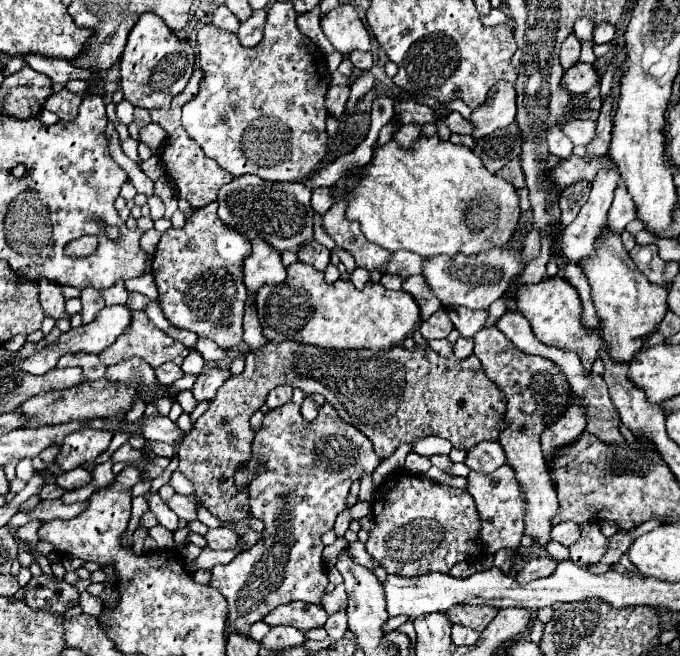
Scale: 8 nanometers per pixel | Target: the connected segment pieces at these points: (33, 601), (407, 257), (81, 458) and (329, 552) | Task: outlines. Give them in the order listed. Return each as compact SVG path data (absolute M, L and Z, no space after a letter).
M45 574L31 578L25 586L25 600L31 604L31 608L51 608L51 612L65 614L77 602L77 598L79 594L75 586Z
M395 252L385 270L389 274L399 274L401 278L407 278L411 274L421 274L423 266L425 266L425 260L419 256L411 252Z
M107 430L71 432L71 436L67 436L67 440L63 442L55 462L63 470L73 470L83 462L93 462L101 452L107 450L111 438L113 438L113 432L107 432Z
M337 538L331 546L325 546L325 550L323 550L323 562L325 562L329 568L335 564L335 560L337 560L339 552L343 550L343 546L347 546L347 540L343 540L343 538Z

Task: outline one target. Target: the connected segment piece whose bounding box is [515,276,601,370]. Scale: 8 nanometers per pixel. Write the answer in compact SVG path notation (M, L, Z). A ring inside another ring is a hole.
M555 276L555 278L541 280L537 284L519 286L519 290L515 294L515 302L517 302L517 310L529 320L533 334L543 344L551 344L551 346L557 346L563 350L577 352L581 356L585 368L591 370L591 364L597 358L597 352L601 348L601 338L599 338L599 332L587 332L587 328L581 326L581 322L579 322L579 318L581 318L579 296L577 296L577 290L571 284L567 284L567 280ZM545 302L551 302L549 314L545 310Z

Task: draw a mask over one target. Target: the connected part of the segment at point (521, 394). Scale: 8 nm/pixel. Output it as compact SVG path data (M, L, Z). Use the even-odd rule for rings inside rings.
M495 326L481 328L475 336L475 356L481 360L483 370L489 380L497 384L497 388L503 392L507 406L503 412L503 424L505 428L499 434L499 444L505 450L509 466L515 470L519 484L523 484L525 496L527 496L527 516L525 516L525 534L531 536L537 544L537 548L545 550L551 536L551 518L559 510L559 500L555 486L551 478L547 476L547 466L541 454L541 434L547 430L547 426L553 420L559 420L563 412L567 410L573 390L569 386L567 376L563 376L563 370L541 356L529 356L519 352L511 340L503 336Z

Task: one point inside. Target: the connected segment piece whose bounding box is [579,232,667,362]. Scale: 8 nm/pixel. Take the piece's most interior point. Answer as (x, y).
(630, 306)

